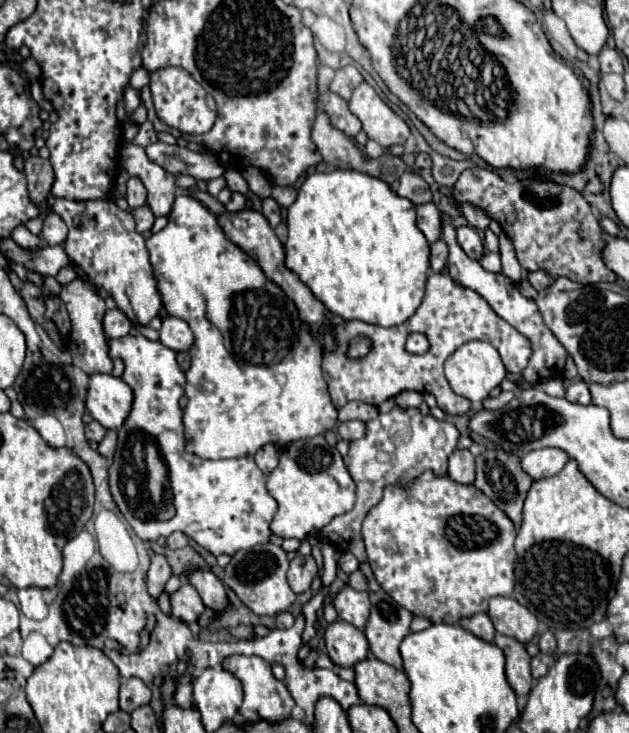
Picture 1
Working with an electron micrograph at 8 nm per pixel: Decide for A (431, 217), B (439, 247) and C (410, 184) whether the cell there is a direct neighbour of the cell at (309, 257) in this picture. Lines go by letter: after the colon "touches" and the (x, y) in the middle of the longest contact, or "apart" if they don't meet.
A: touches (419, 228)
B: touches (429, 258)
C: touches (405, 197)

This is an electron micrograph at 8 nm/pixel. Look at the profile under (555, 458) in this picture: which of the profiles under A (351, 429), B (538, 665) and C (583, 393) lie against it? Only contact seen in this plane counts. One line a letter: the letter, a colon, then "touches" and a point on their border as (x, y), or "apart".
A: apart
B: apart
C: apart

